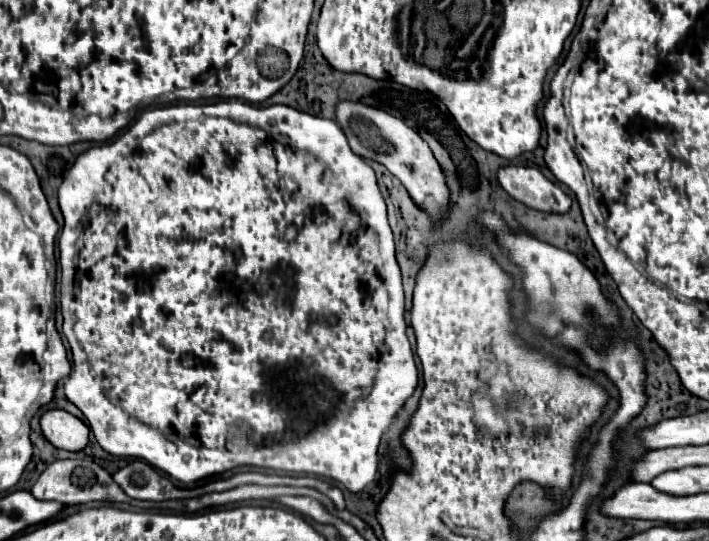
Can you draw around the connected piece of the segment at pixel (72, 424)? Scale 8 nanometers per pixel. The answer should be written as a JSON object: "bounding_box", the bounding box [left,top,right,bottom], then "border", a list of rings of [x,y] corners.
{"bounding_box":[40,410,90,452],"border":[[[48,410],[40,418],[46,440],[62,450],[78,452],[88,444],[90,428],[66,410]]]}

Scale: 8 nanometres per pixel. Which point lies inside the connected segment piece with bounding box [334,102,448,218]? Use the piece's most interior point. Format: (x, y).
(372, 133)

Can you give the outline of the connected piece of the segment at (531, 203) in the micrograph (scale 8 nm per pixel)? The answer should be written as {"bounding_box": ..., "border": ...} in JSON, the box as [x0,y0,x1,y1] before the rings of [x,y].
{"bounding_box":[498,166,572,212],"border":[[[504,166],[498,168],[500,186],[518,202],[542,212],[566,212],[572,200],[560,186],[550,182],[540,170],[528,166]]]}

